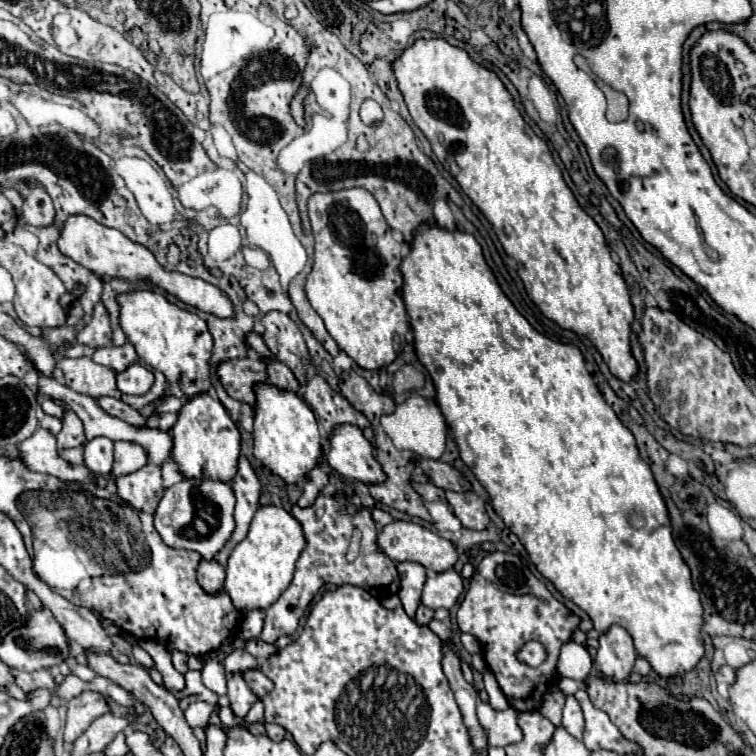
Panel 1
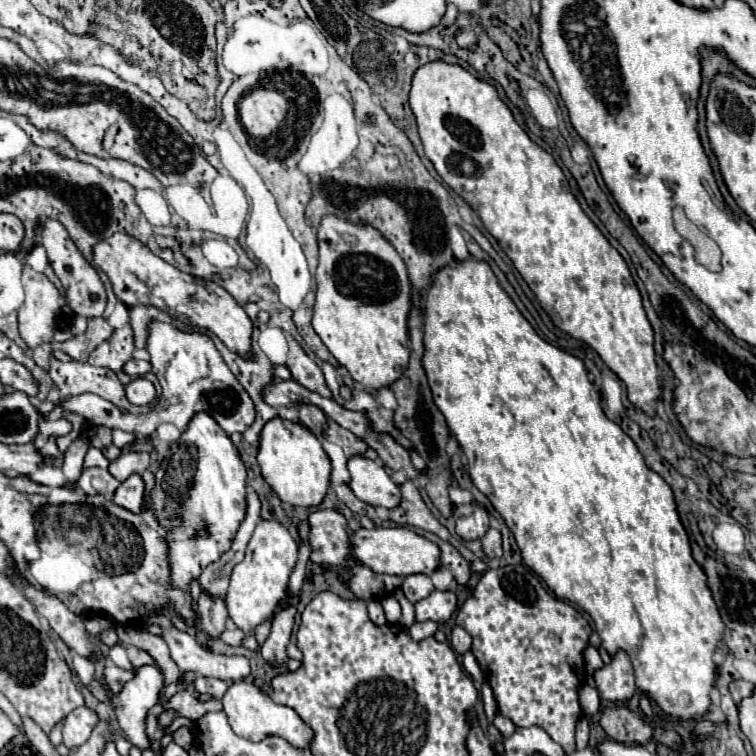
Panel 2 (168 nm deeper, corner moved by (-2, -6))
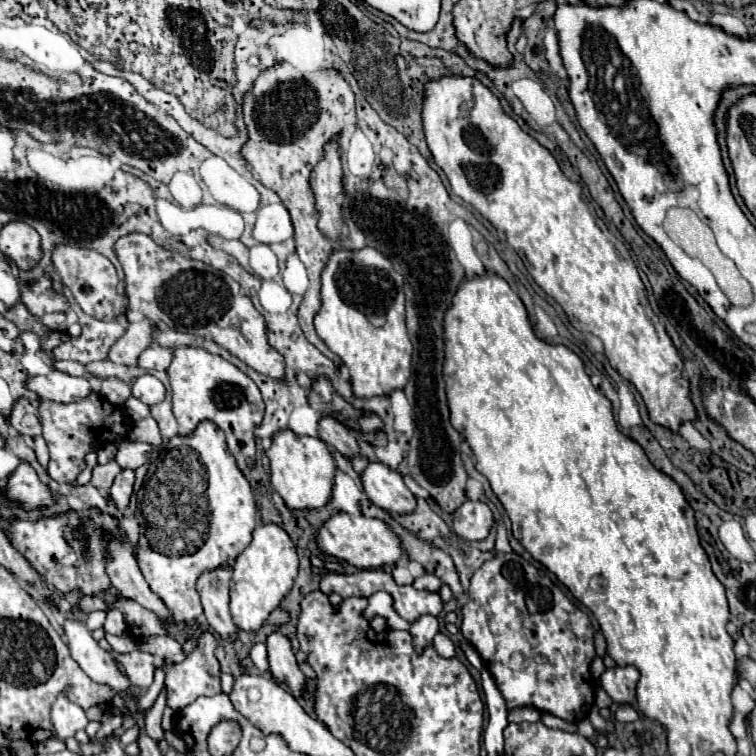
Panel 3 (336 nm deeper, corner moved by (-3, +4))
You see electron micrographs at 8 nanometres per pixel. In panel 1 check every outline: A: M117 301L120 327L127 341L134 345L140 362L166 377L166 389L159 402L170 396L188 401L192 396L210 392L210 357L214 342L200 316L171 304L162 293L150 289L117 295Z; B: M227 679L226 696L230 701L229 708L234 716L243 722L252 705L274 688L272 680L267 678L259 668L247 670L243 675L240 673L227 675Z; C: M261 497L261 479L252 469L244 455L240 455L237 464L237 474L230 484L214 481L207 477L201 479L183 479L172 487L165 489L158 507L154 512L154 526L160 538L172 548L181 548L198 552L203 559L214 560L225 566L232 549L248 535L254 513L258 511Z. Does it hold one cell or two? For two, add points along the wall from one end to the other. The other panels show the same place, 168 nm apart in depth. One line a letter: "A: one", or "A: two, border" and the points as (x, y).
A: one
B: two, border (243, 675), (242, 677), (247, 685), (260, 697)
C: two, border (230, 484), (235, 499), (233, 507), (235, 525), (231, 536), (212, 558)

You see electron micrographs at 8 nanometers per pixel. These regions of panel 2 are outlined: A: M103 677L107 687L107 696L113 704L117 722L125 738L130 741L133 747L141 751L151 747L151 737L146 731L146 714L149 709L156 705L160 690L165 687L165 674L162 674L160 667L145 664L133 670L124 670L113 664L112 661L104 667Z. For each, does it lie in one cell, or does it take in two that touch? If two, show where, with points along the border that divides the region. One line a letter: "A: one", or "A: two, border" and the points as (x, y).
A: two, border (135, 669), (133, 675), (117, 693), (107, 691)

